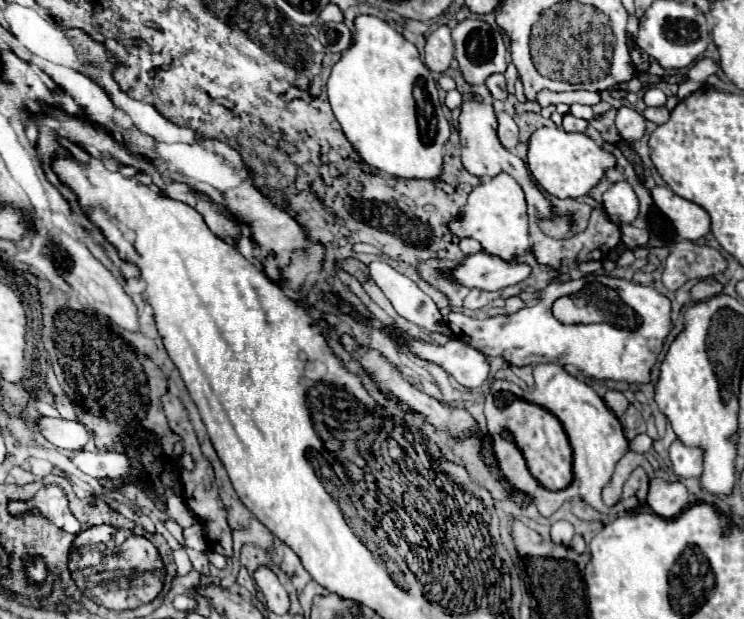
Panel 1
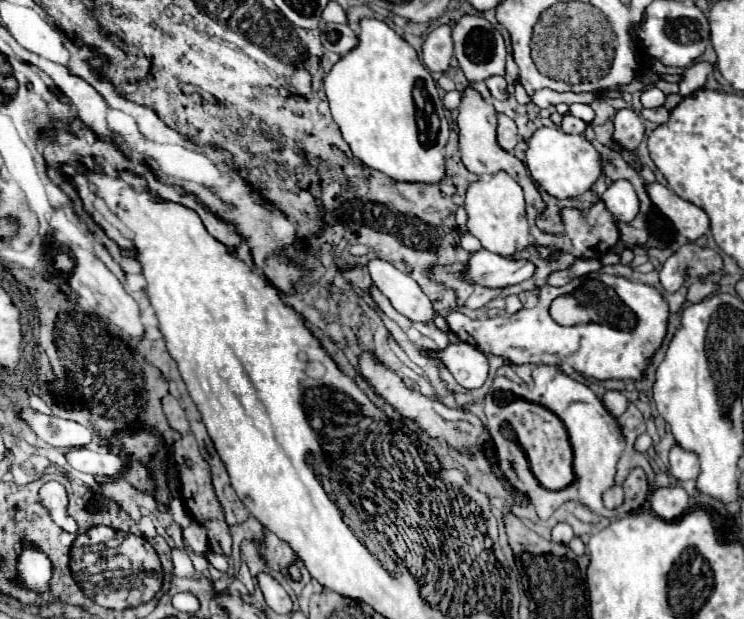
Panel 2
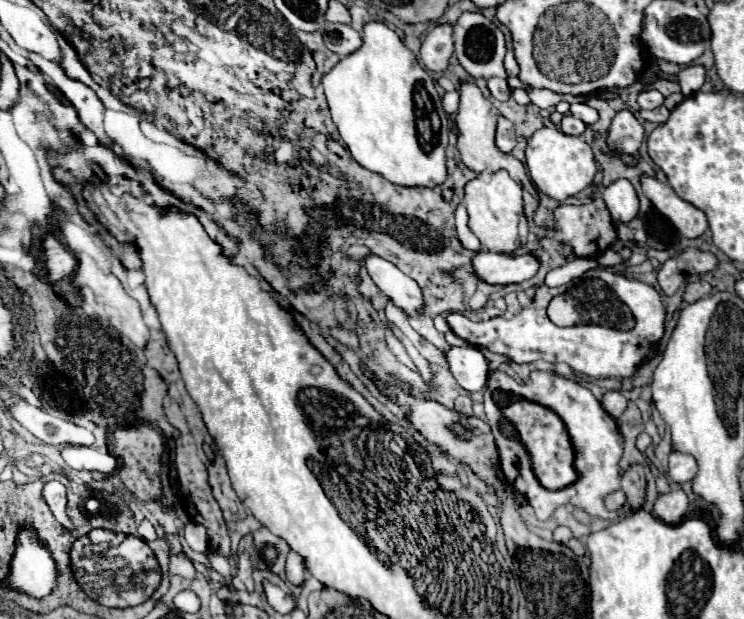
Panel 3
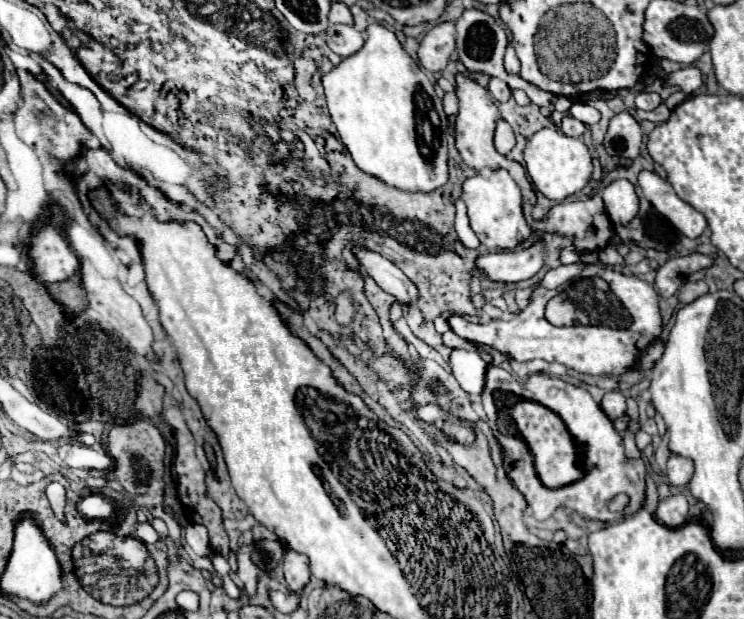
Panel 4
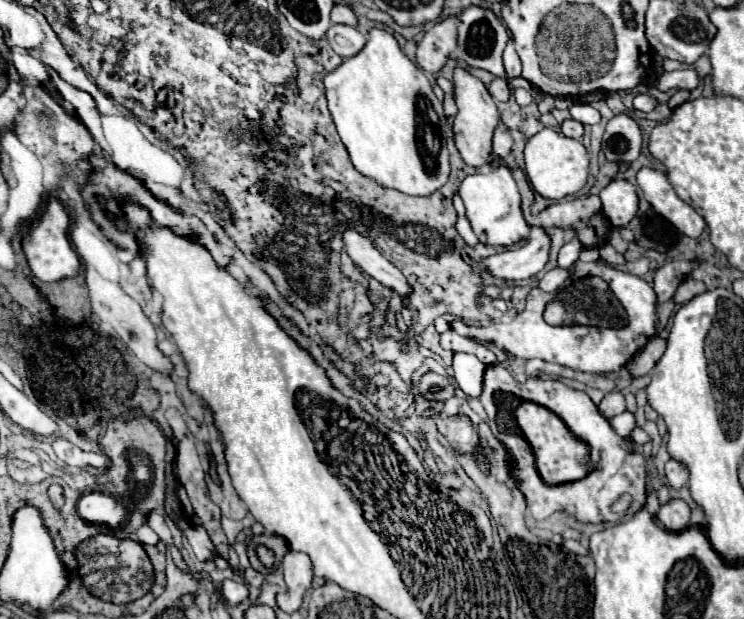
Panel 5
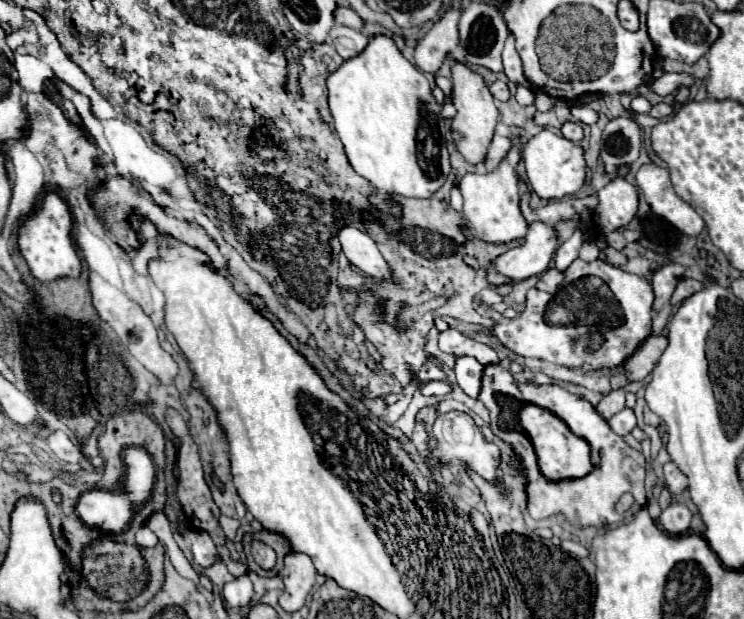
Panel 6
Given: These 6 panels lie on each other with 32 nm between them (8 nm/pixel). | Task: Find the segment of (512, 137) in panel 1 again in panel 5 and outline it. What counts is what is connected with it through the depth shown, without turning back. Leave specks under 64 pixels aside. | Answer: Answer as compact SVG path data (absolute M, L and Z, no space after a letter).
M500 124L494 132L494 144L492 144L494 154L500 156L500 158L508 158L512 146L514 146L514 138L512 138L510 130L504 124Z

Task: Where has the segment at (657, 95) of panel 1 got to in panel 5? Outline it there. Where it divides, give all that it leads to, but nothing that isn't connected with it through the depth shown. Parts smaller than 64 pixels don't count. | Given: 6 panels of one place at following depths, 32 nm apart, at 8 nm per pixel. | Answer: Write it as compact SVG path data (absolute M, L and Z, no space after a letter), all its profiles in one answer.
M636 94L636 98L634 98L634 108L642 110L642 112L650 112L652 108L656 108L656 104L658 104L658 100L650 94Z

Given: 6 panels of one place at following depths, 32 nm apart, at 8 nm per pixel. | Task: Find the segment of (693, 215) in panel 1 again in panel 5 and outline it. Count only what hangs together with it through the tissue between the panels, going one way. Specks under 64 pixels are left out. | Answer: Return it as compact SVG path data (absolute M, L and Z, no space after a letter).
M642 168L638 172L638 186L642 188L644 198L652 204L652 208L682 234L690 238L698 238L702 234L706 220L690 204L676 196L672 184L662 172L654 168Z

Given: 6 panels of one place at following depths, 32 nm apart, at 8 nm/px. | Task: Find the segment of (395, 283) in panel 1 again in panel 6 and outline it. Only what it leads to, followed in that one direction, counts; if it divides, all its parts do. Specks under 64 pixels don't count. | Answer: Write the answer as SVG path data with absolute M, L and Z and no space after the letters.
M352 226L342 228L340 230L340 244L342 244L344 254L348 256L348 260L356 268L360 268L362 272L366 272L368 276L372 276L376 280L396 282L394 270L384 260L384 256L380 254L376 242L368 234L364 234L364 232L360 232Z

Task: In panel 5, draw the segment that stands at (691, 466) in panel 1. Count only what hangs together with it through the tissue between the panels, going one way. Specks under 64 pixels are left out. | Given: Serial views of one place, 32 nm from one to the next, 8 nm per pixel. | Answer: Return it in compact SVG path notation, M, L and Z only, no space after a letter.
M670 458L666 462L666 480L668 480L668 484L672 488L686 486L688 484L688 476L690 476L690 472L688 472L688 468L682 462L678 462L674 458Z

